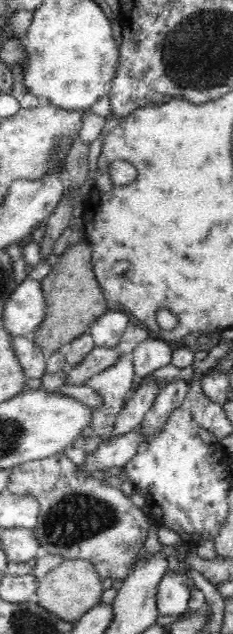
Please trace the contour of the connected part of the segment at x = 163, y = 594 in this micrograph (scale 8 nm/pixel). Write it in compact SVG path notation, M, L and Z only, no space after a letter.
M183 573L164 576L160 580L157 592L157 604L160 615L180 616L189 609L194 580Z

